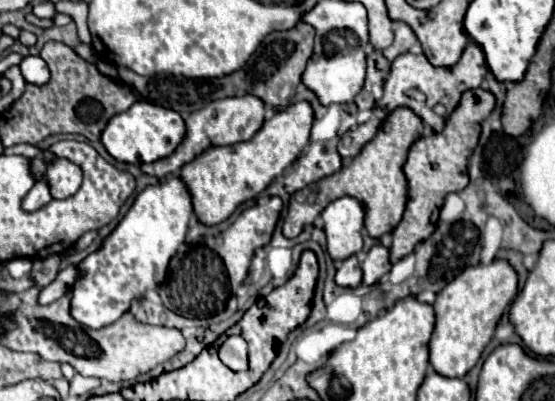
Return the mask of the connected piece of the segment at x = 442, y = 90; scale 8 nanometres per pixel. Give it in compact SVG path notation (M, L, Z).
M468 42L460 60L452 68L430 66L430 62L426 60L424 54L418 54L418 56L416 54L400 54L392 62L392 70L384 82L384 96L382 98L394 98L394 108L406 106L416 116L420 116L422 122L428 124L434 132L442 132L442 128L446 124L446 116L438 116L434 112L434 106L442 102L442 106L446 108L446 114L450 114L456 108L462 92L466 92L470 88L478 88L480 82L484 80L486 72L488 72L488 66L486 66L484 54L482 54L480 46L474 42Z

